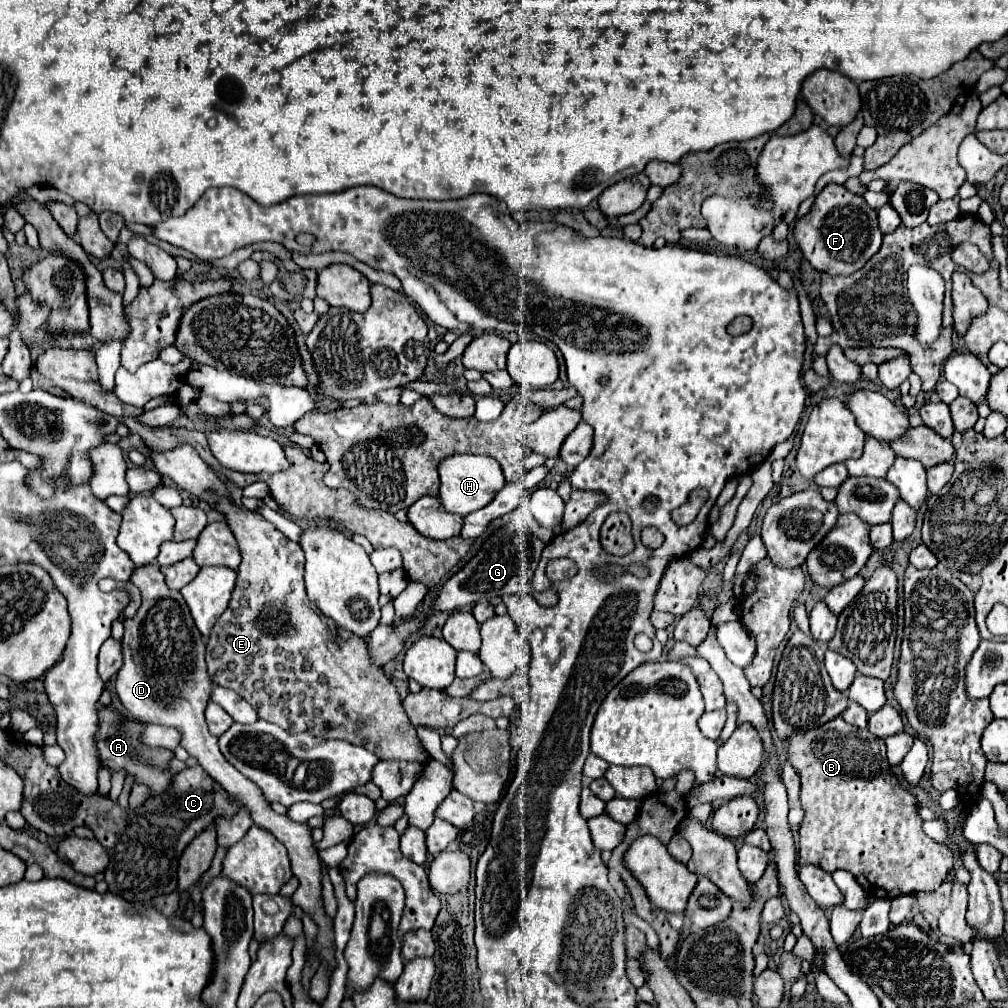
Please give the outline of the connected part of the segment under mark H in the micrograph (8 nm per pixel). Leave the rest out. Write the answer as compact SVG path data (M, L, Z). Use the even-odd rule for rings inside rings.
M452 455L440 463L440 501L448 513L466 517L468 513L486 507L496 493L506 485L500 465L486 455Z

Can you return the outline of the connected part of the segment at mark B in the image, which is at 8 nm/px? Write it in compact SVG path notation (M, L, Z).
M834 717L832 721L828 721L822 727L810 729L806 733L792 733L792 737L788 737L788 761L794 765L794 769L798 771L800 779L802 779L802 789L800 789L800 803L804 809L804 821L800 825L800 849L798 849L798 861L800 865L818 865L824 871L832 873L838 869L850 871L856 881L862 885L862 889L876 899L896 899L900 895L910 895L910 893L920 893L920 891L934 891L942 885L942 881L946 879L946 875L952 871L954 867L954 855L948 847L938 845L936 841L932 841L930 837L926 837L926 833L922 831L922 819L918 815L918 799L910 793L910 789L904 789L900 785L900 781L896 779L894 773L890 773L890 765L886 759L886 745L884 739L874 737L868 729L856 729L854 725L846 723L842 717Z

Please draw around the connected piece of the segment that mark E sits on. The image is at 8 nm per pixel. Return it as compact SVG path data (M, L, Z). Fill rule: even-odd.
M220 499L220 507L226 515L226 521L240 545L240 553L242 553L242 563L238 567L238 581L236 581L236 587L232 591L232 599L230 599L230 605L228 609L220 615L218 623L214 625L212 629L212 635L210 635L210 641L206 645L206 663L208 663L208 671L212 673L212 681L216 685L222 685L222 687L228 687L228 689L234 689L240 697L244 697L258 713L260 719L266 719L270 723L276 723L278 727L290 731L290 733L314 733L318 737L324 737L324 739L344 739L352 745L360 745L364 749L368 749L370 753L374 753L378 759L396 759L396 761L412 761L412 763L418 763L418 765L424 765L430 761L430 755L428 751L424 749L418 733L416 733L416 727L410 723L404 707L402 707L402 699L396 691L396 687L386 679L384 671L382 669L376 669L370 665L370 657L368 657L368 651L366 651L366 641L364 639L348 639L348 641L340 641L336 637L336 627L332 625L332 621L328 621L328 617L324 617L320 613L320 609L316 609L306 593L304 593L304 553L302 549L292 543L282 531L278 531L272 523L268 523L264 517L260 517L256 511L248 511L244 507L236 507L236 505L230 505L226 499Z

